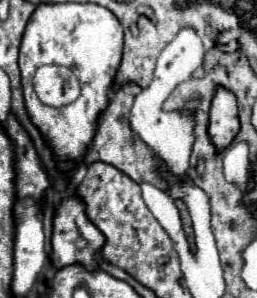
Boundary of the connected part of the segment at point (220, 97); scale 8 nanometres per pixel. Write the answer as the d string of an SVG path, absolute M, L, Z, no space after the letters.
M219 85L213 95L209 111L209 137L215 149L219 153L225 151L239 135L239 129L241 125L239 125L237 97L229 89Z

